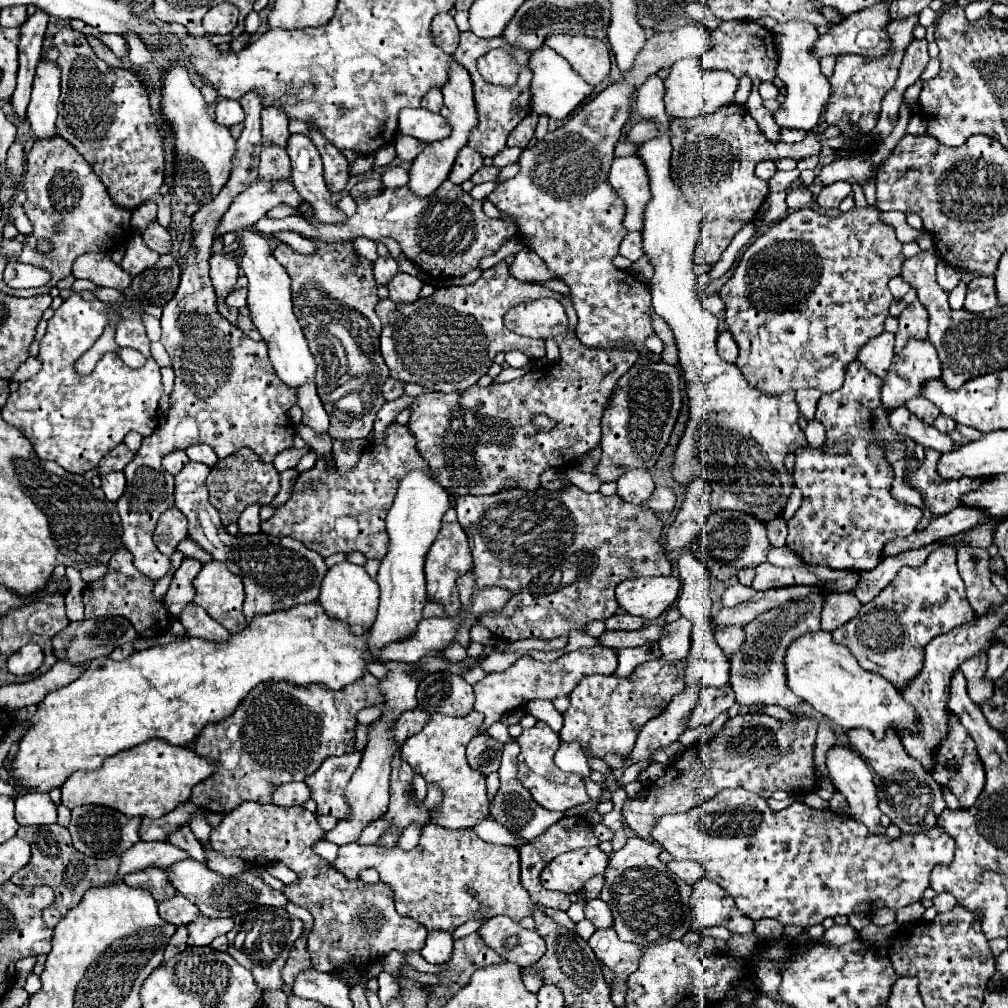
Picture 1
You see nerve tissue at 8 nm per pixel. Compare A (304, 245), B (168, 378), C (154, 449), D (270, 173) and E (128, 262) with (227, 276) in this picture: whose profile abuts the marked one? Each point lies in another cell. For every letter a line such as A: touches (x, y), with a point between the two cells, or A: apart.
A: apart
B: apart
C: touches (216, 295)
D: apart
E: apart

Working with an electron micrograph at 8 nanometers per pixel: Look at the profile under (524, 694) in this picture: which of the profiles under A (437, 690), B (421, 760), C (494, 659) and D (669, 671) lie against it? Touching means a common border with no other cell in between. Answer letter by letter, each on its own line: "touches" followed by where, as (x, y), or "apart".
A: touches (474, 697)
B: touches (483, 717)
C: touches (506, 668)
D: touches (589, 675)

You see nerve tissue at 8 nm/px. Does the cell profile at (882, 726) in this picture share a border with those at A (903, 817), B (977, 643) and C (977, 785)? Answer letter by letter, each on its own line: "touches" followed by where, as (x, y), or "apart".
A: touches (872, 734)
B: touches (916, 711)
C: apart

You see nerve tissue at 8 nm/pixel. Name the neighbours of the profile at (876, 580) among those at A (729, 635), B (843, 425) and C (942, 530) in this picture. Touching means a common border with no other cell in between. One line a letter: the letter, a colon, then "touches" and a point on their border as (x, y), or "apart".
A: apart
B: touches (873, 567)
C: touches (914, 549)

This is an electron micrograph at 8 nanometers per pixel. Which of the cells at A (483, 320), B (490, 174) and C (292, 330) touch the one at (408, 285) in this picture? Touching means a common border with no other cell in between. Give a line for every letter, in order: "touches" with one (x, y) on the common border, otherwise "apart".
A: touches (403, 303)
B: apart
C: apart

